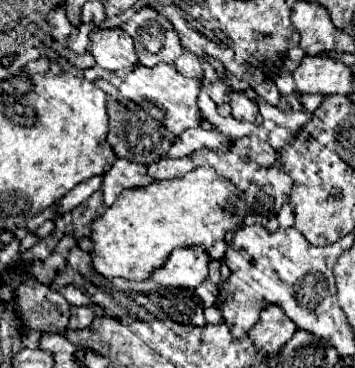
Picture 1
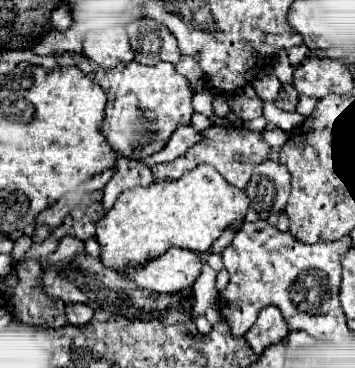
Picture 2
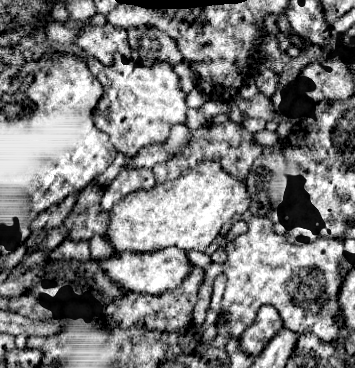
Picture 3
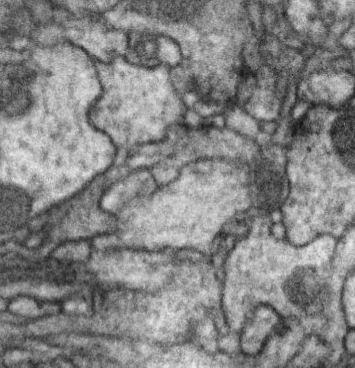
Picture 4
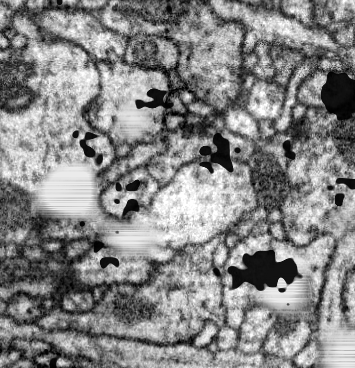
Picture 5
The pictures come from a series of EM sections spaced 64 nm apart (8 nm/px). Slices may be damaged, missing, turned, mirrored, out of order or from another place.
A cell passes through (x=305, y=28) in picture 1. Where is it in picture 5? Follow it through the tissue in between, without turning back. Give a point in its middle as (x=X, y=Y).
(x=296, y=4)

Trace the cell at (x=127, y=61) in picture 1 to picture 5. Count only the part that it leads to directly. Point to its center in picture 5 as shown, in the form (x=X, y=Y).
(x=80, y=27)

